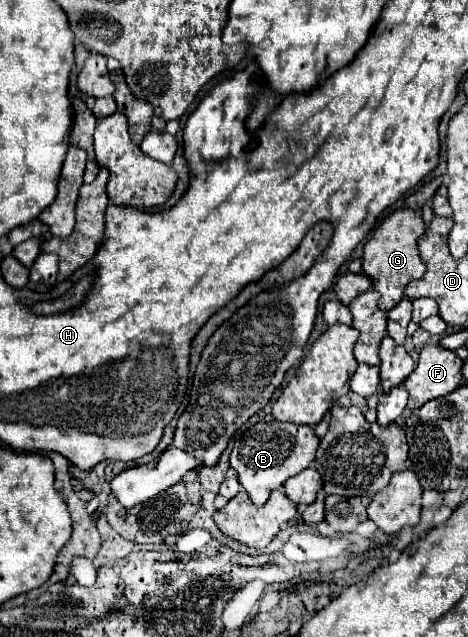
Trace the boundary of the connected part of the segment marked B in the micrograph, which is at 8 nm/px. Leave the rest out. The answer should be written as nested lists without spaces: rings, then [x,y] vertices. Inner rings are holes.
[[[259,422],[253,428],[235,436],[231,452],[231,468],[237,470],[241,486],[247,490],[255,506],[263,506],[273,490],[285,484],[287,478],[303,472],[315,460],[319,438],[311,426],[295,426],[287,422]]]

